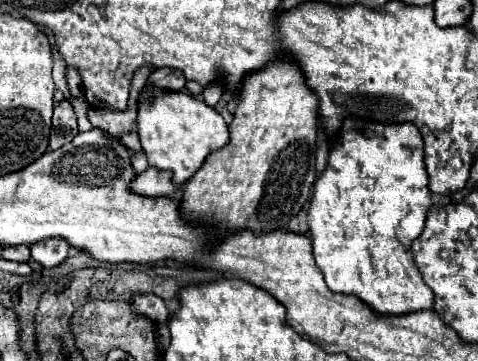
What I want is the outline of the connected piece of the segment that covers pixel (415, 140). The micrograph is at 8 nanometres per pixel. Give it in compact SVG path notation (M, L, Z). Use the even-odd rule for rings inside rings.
M348 118L342 132L330 148L328 168L318 176L314 196L308 208L308 228L314 242L314 258L332 292L352 294L370 310L384 316L432 310L434 294L422 280L414 264L412 240L416 240L426 222L432 204L428 174L424 168L424 144L414 124L372 124ZM360 124L366 128L358 132Z

